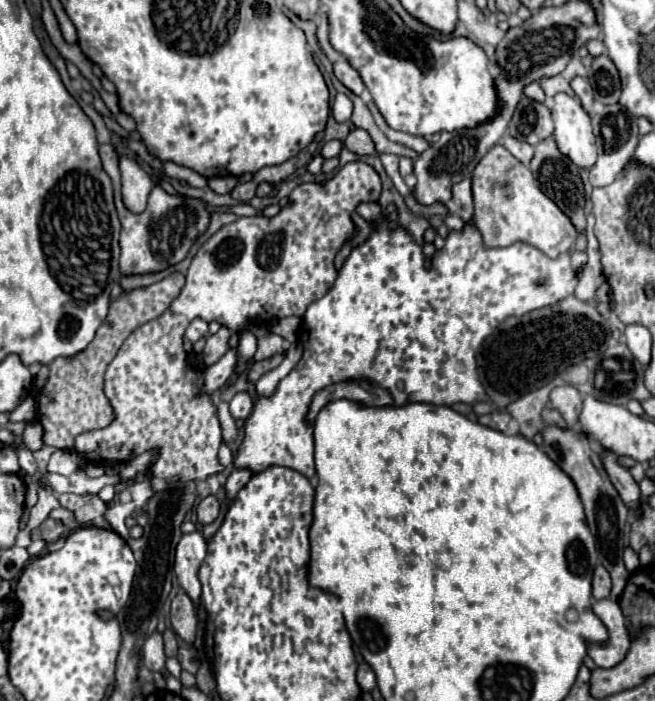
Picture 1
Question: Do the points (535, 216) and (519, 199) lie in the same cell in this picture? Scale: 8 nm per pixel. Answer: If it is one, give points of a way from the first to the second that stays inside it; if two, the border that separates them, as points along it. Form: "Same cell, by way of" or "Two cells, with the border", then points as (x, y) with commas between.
Same cell, by way of (529, 207)

